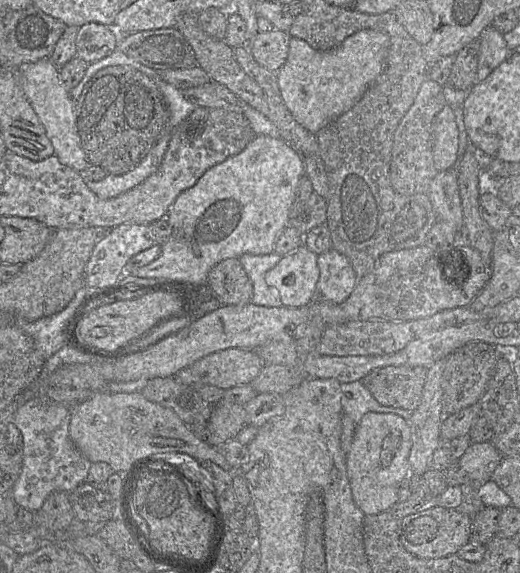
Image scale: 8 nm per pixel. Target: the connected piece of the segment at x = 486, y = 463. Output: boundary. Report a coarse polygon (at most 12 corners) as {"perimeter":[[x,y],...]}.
{"perimeter":[[471,443],[457,464],[472,484],[490,480],[502,455]]}

